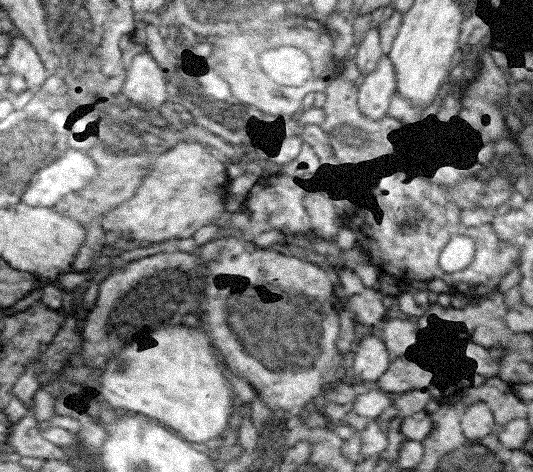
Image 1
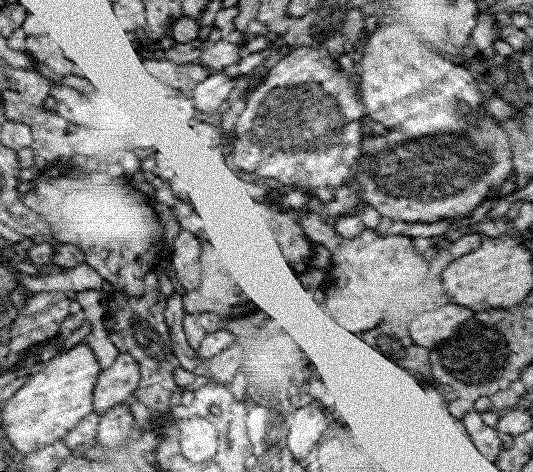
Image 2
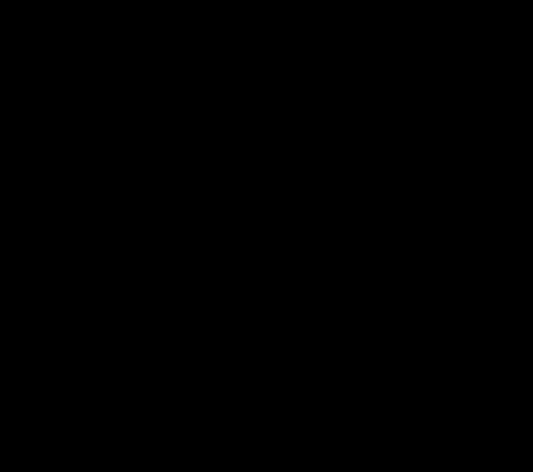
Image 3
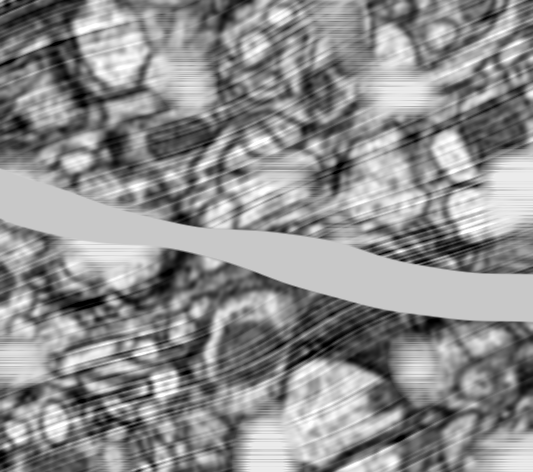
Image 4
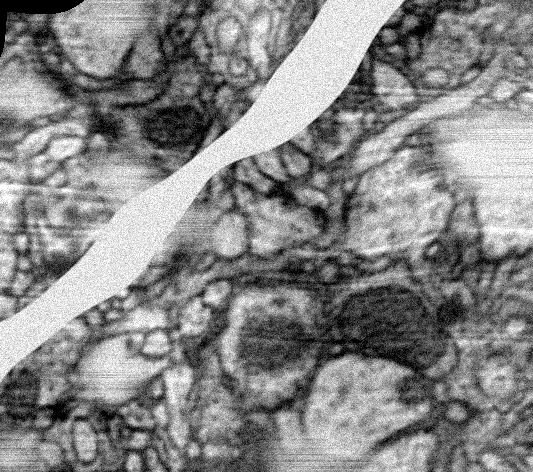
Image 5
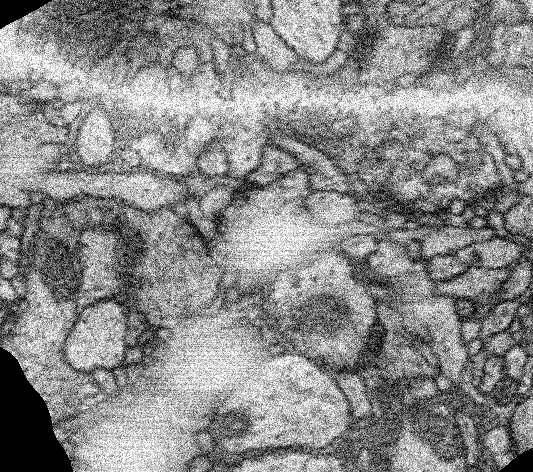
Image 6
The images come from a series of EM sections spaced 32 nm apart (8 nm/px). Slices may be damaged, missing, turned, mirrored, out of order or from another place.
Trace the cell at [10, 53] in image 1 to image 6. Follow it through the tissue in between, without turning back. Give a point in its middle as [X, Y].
[13, 194]

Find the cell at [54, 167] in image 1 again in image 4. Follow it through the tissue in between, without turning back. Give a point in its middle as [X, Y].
[448, 150]

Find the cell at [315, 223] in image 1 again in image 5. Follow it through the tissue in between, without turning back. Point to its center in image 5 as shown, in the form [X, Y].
[231, 236]

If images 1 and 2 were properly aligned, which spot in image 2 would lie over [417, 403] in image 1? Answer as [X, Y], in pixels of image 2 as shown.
[178, 51]

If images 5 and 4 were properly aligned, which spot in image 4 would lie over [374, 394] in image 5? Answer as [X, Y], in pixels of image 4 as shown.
[340, 403]

